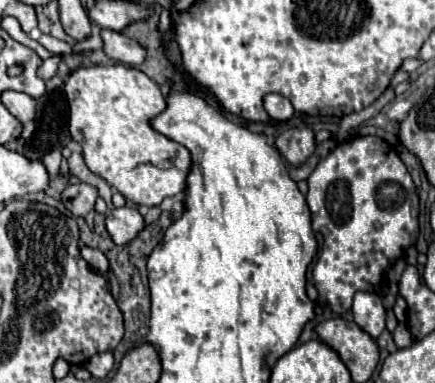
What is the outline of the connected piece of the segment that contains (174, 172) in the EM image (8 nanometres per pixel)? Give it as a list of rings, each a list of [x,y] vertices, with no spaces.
[[[125,65],[79,67],[67,77],[63,91],[69,103],[69,133],[73,141],[83,147],[85,163],[95,175],[103,177],[125,199],[131,199],[137,205],[145,207],[159,205],[165,197],[185,191],[185,177],[191,167],[191,155],[183,145],[157,133],[149,125],[149,119],[165,109],[165,99],[157,83],[151,81],[143,71]]]

